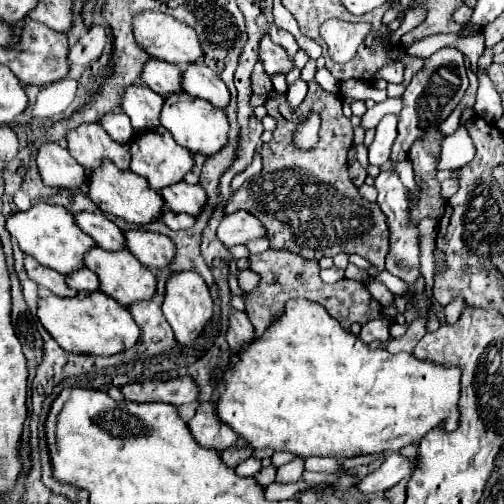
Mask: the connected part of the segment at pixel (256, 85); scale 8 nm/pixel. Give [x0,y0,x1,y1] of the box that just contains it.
[252,61,274,105]

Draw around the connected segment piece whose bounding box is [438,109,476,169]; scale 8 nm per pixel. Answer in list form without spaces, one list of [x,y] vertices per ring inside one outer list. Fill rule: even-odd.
[[[466,109],[460,117],[458,129],[454,135],[446,137],[442,143],[442,157],[438,163],[438,169],[456,169],[464,167],[472,157],[474,157],[474,145],[464,124],[473,119],[476,113],[473,109]],[[460,157],[460,161],[458,161]]]

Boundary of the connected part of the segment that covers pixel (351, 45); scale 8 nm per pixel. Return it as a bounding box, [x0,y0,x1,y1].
[320,19,371,63]

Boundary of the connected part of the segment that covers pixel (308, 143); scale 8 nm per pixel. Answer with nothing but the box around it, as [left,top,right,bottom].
[294,113,320,149]

